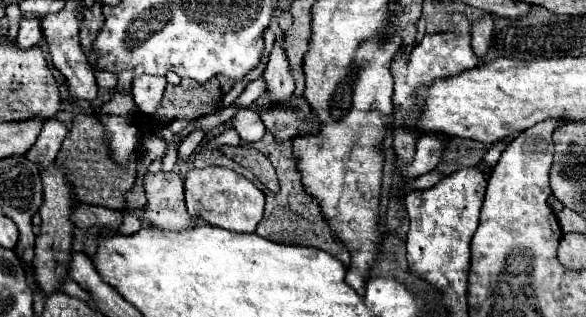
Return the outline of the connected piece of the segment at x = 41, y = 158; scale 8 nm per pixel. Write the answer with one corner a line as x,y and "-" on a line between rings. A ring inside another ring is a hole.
56,118
46,120
36,144
24,156
30,158
40,168
48,168
56,160
56,154
62,146
62,140
66,138
66,132
68,132
66,126
62,122
58,122

